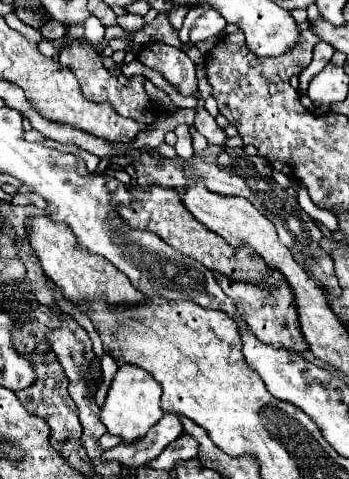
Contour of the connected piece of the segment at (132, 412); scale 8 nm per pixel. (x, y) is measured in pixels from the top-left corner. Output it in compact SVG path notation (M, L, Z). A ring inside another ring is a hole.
M119 365L99 417L105 423L107 433L119 437L123 443L135 443L143 439L149 433L149 429L153 429L153 425L157 425L163 417L161 385L145 369L139 369L137 365Z

